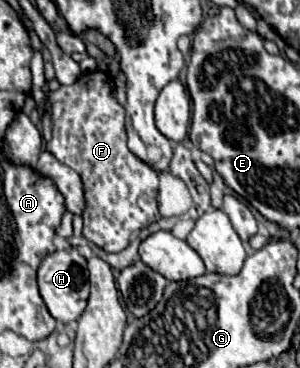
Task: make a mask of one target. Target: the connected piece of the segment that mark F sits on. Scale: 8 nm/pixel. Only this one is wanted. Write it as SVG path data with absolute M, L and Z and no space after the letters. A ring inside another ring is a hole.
M101 70L85 72L75 84L51 92L49 104L53 138L47 142L47 150L83 180L87 204L83 212L83 236L105 252L125 250L135 232L145 230L161 218L157 208L159 174L127 148L125 108L115 100L109 76ZM73 116L87 116L83 134L79 126L71 124Z

